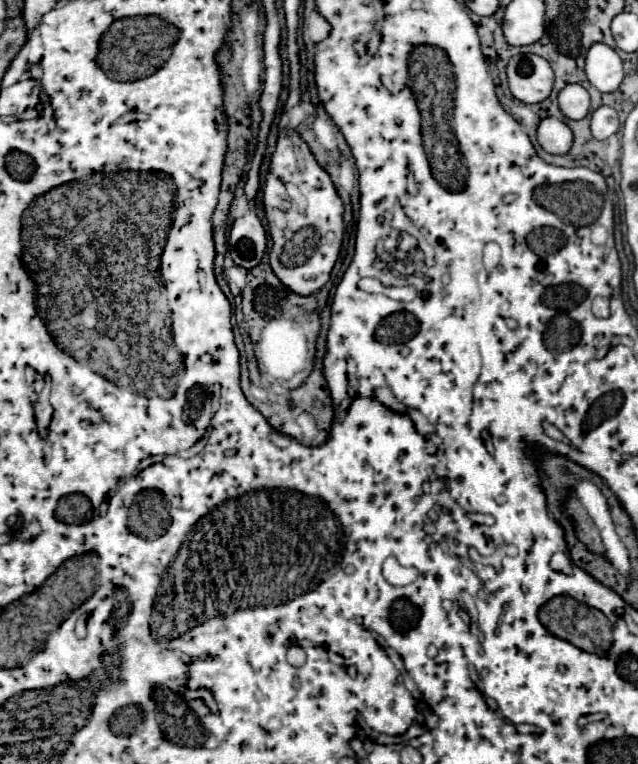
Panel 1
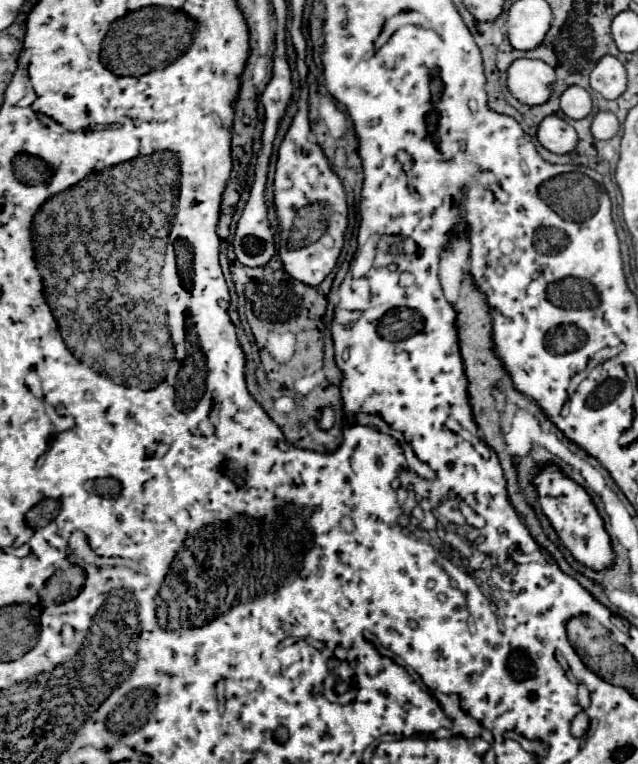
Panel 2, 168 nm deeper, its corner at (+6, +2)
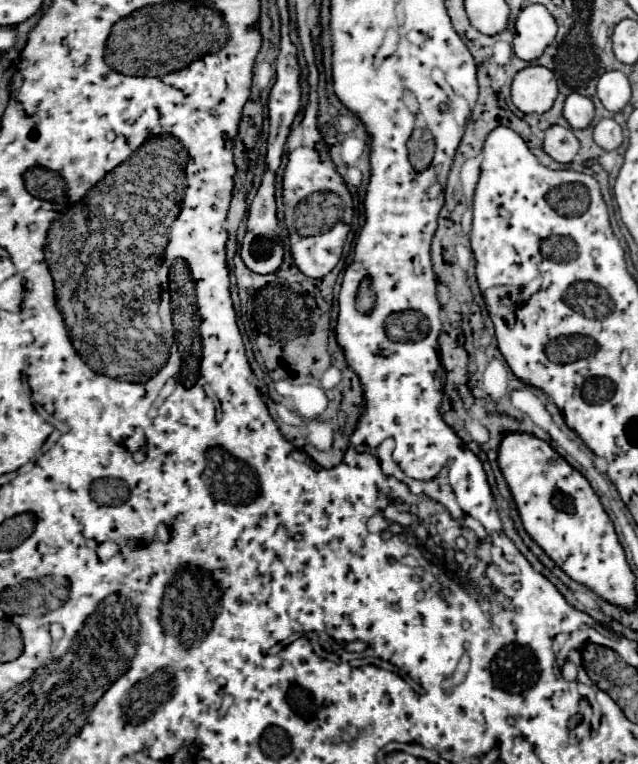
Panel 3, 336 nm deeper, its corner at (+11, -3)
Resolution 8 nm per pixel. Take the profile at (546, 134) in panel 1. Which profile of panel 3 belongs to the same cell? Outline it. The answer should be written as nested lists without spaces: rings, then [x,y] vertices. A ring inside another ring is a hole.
[[[551,125],[549,129],[545,129],[543,149],[555,161],[559,161],[559,163],[571,163],[571,159],[579,151],[579,141],[573,135],[573,129],[561,127],[561,125]]]

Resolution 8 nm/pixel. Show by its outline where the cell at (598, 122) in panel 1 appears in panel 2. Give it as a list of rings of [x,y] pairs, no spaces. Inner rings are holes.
[[[598,114],[592,122],[592,136],[596,140],[610,140],[618,134],[620,122],[614,114]]]

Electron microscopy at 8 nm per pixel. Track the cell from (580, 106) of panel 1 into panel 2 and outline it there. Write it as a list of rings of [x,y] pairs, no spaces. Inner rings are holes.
[[[570,86],[562,96],[560,96],[560,108],[568,118],[580,120],[586,118],[592,112],[592,98],[590,92],[580,88],[580,86]]]

